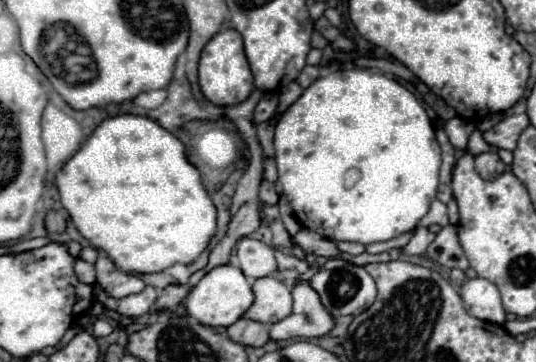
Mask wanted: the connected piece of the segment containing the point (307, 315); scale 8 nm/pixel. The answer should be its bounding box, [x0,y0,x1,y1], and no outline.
[271,282,333,342]

